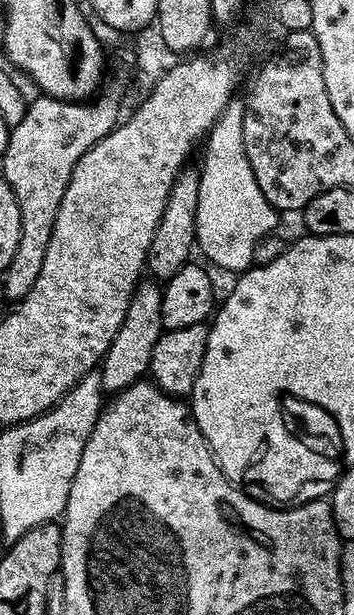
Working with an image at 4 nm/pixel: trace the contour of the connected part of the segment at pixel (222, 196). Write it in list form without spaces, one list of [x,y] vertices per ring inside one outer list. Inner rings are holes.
[[[234,98],[227,102],[223,114],[211,126],[203,141],[205,157],[199,163],[199,198],[195,210],[196,247],[217,268],[240,274],[254,263],[257,243],[277,224],[277,209],[263,198],[259,182],[247,162],[247,150],[243,146],[243,114],[245,101]]]

